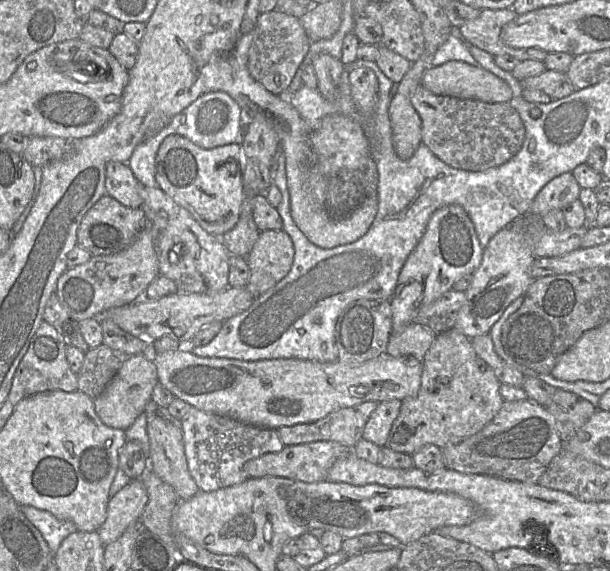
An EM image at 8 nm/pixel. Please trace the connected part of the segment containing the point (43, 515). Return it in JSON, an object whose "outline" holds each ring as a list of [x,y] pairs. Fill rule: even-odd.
{"outline":[[[20,506],[20,509],[40,531],[53,554],[69,534],[77,531],[73,522],[58,519],[48,511],[33,506]]]}

